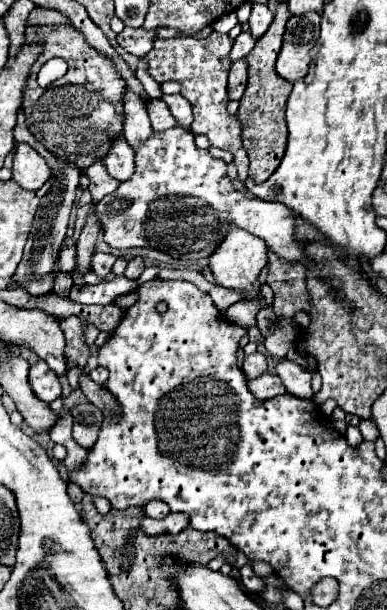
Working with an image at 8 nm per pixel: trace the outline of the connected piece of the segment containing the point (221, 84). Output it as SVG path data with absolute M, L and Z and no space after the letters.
M212 32L206 38L180 38L180 40L156 40L152 52L148 52L142 60L148 66L148 74L158 82L176 80L182 84L180 94L192 104L194 122L190 130L194 134L206 134L208 140L222 150L228 150L234 154L234 166L238 168L240 182L246 184L248 180L248 154L240 140L240 122L236 116L230 116L226 112L228 94L226 94L226 78L230 70L228 52L232 48L232 40L228 34Z

